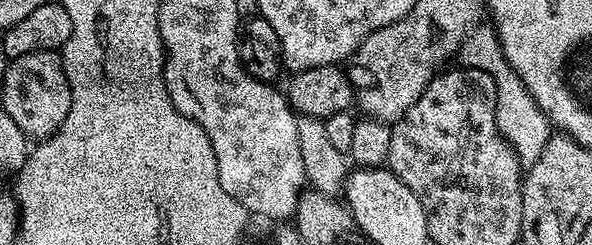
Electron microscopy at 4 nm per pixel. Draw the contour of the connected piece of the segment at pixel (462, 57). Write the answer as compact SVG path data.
M476 27L464 35L457 53L457 60L462 67L480 68L485 70L485 74L489 74L489 78L493 78L497 130L502 134L503 139L514 148L520 161L529 166L537 158L541 158L541 150L545 150L545 142L549 142L553 134L553 125L539 109L537 102L529 94L529 90L525 90L521 78L517 78L517 72L505 58L505 50L501 46L494 27L483 27Z

